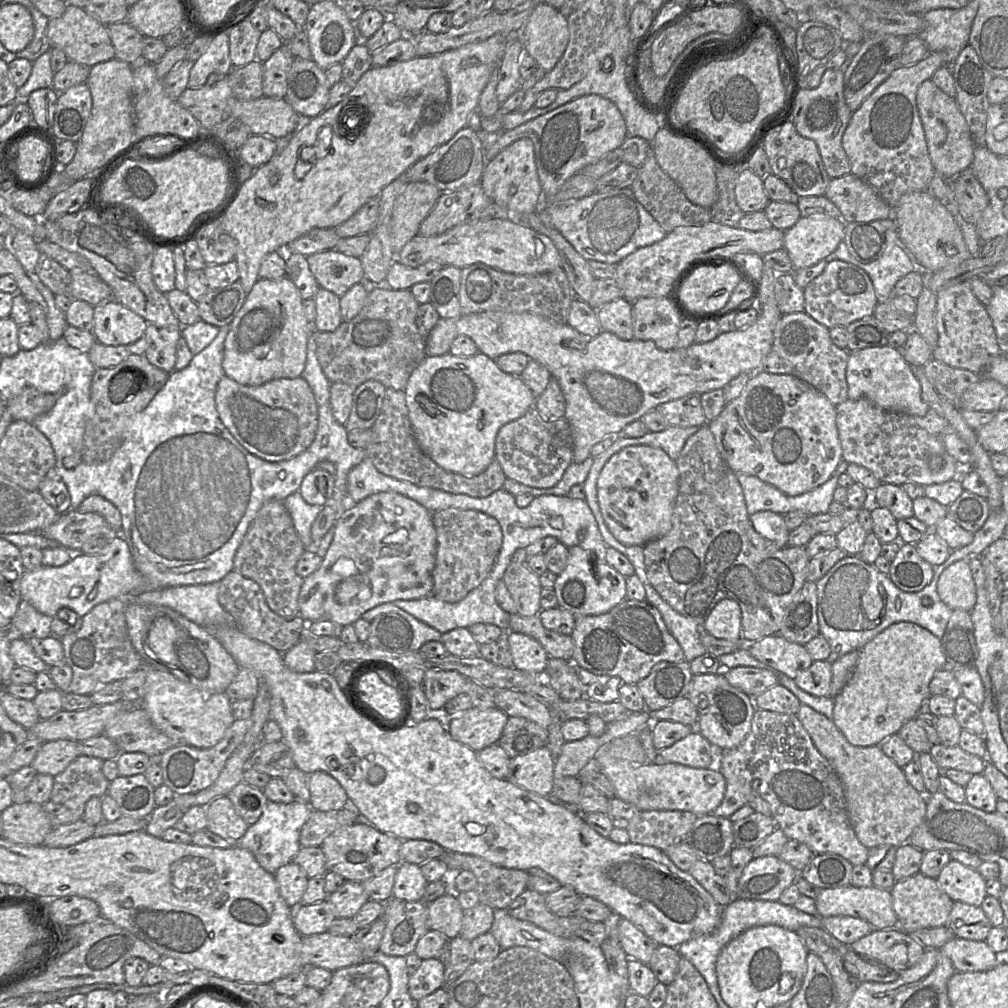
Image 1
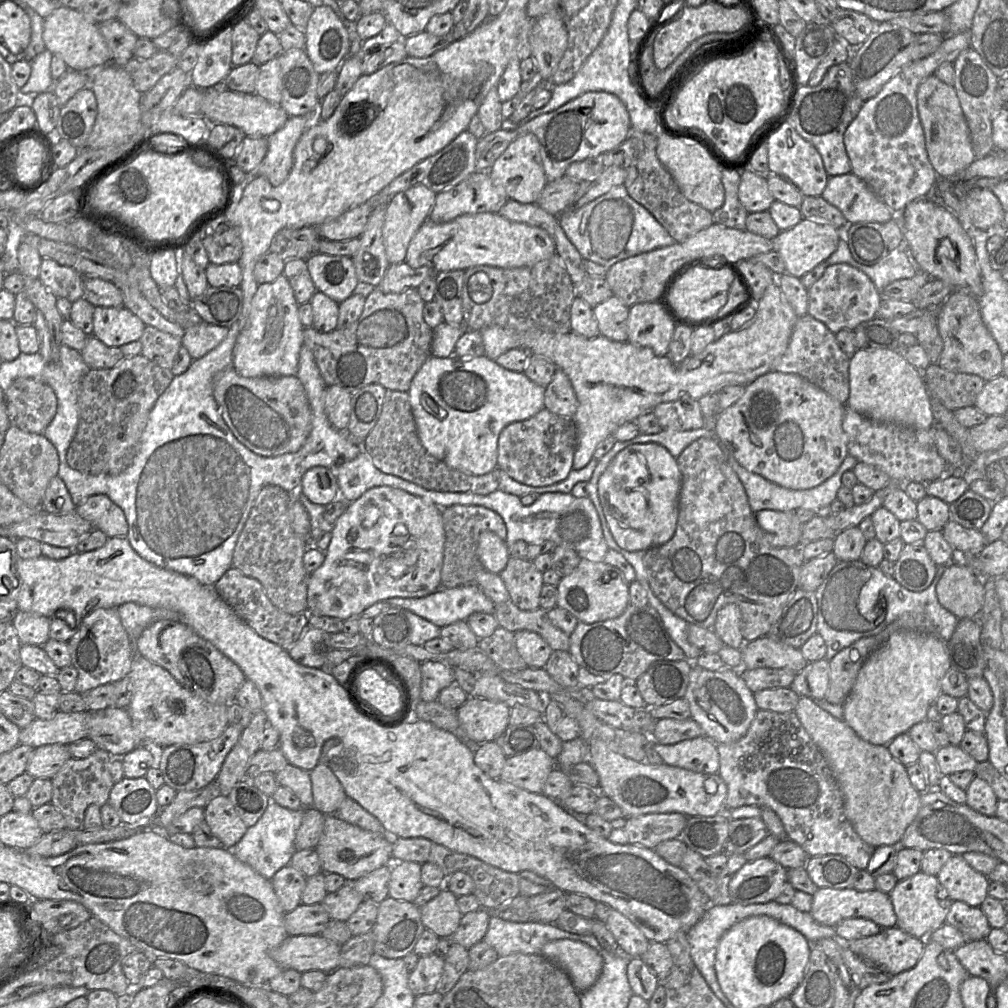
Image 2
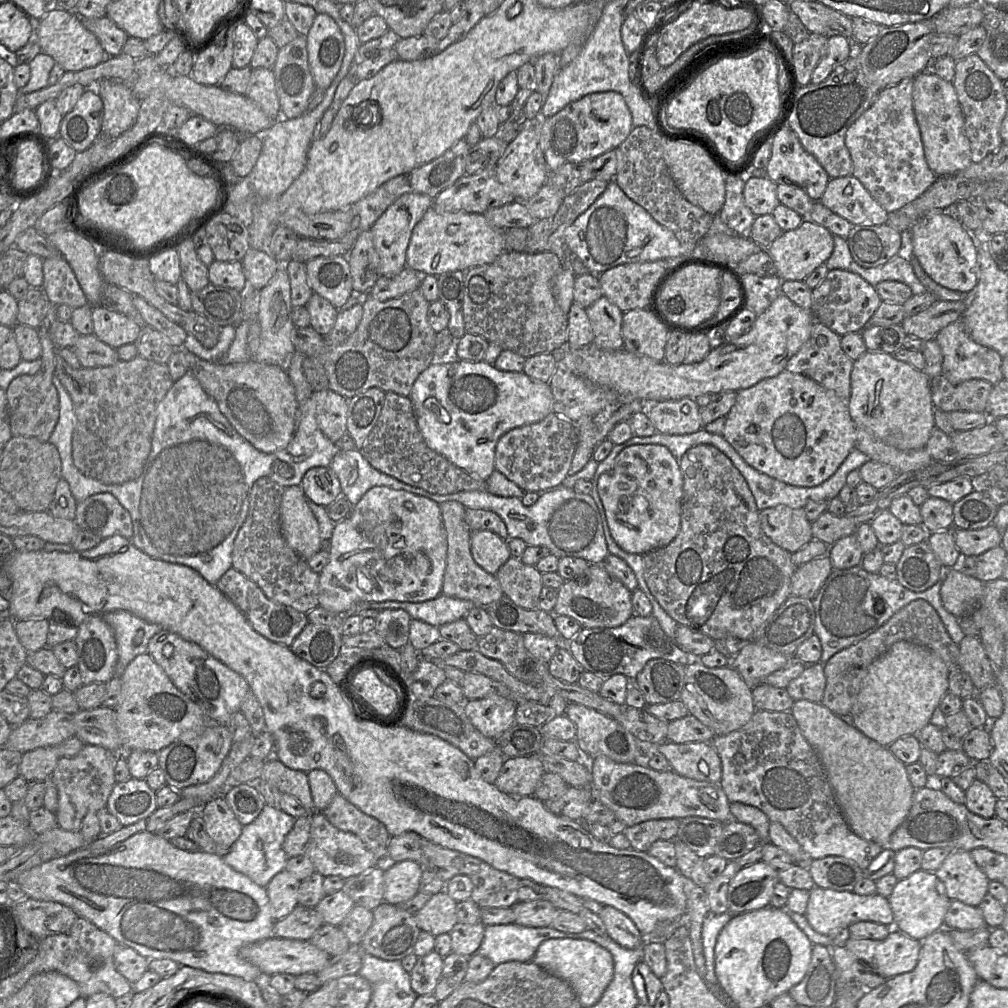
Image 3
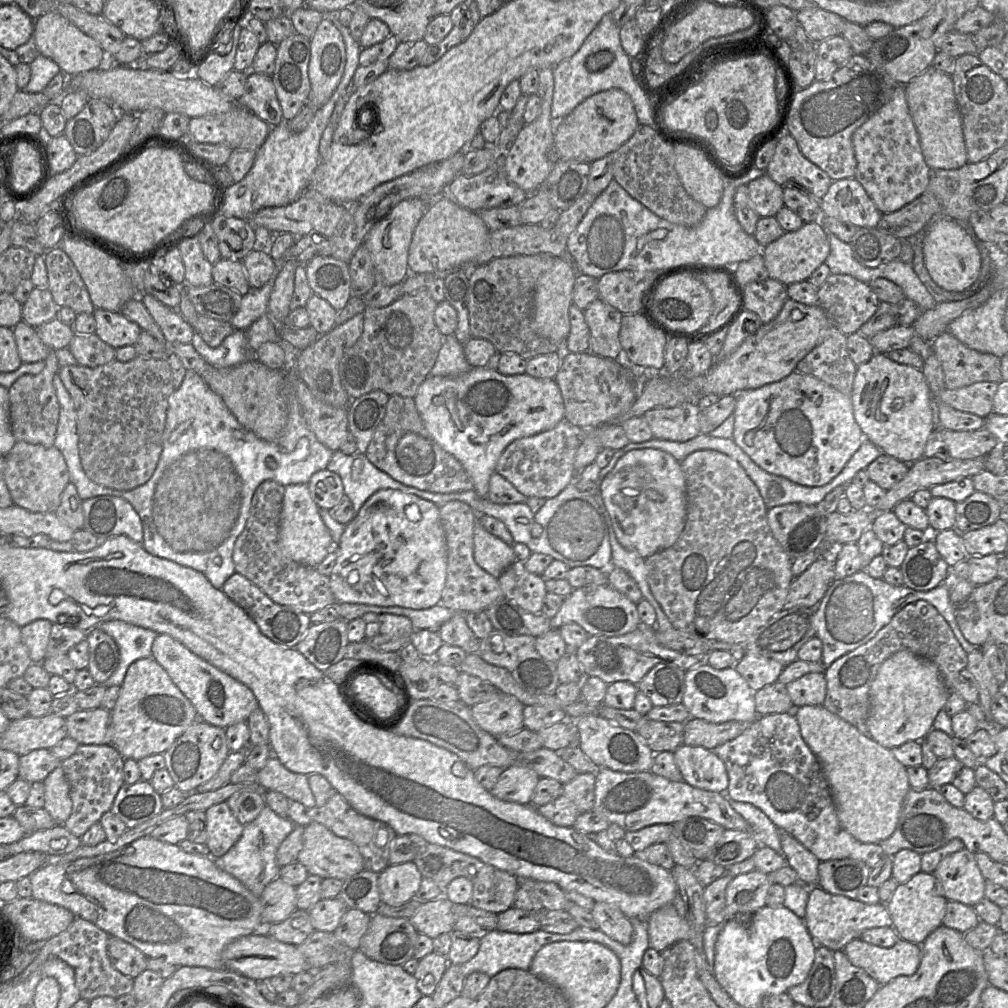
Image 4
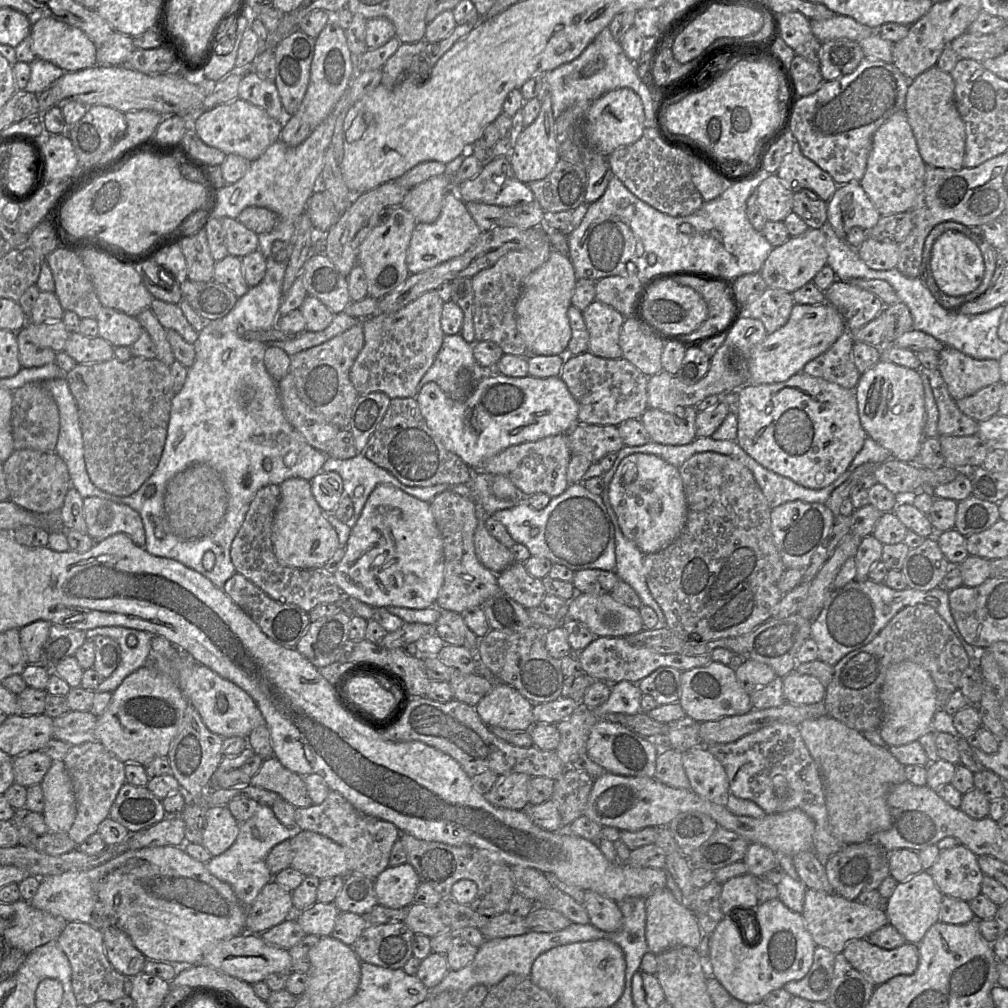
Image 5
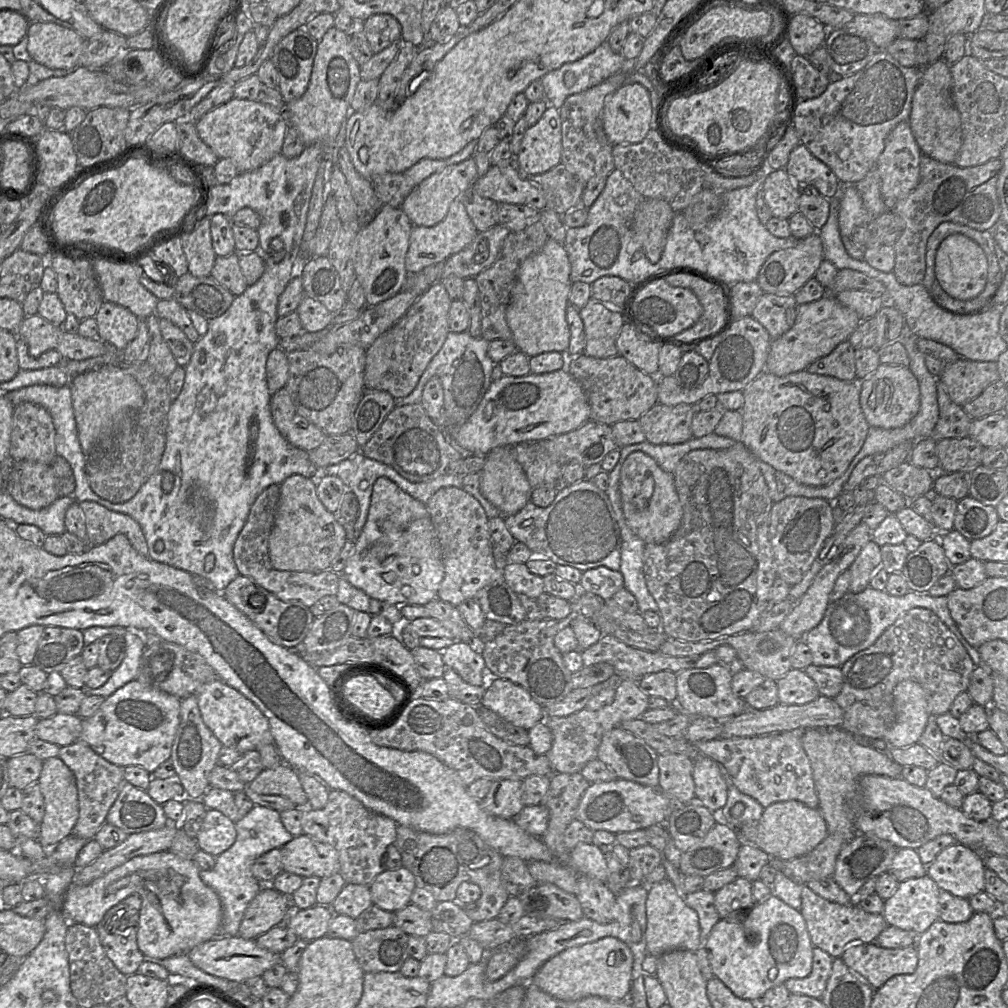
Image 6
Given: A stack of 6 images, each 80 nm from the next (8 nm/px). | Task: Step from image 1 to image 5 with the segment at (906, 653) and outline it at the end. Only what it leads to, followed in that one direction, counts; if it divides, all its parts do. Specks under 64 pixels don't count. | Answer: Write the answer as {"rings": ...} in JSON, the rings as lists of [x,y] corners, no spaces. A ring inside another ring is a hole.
{"rings":[[[902,661],[889,667],[881,689],[881,702],[883,720],[878,731],[887,747],[918,741],[932,729],[934,715],[939,709],[937,689],[930,673],[912,661]]]}

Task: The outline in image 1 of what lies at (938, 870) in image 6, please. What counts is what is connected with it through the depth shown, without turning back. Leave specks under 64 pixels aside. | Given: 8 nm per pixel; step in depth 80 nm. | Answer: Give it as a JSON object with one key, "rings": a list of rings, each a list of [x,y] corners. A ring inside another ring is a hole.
{"rings":[[[951,859],[936,879],[953,902],[981,906],[987,896],[984,877],[959,861]]]}

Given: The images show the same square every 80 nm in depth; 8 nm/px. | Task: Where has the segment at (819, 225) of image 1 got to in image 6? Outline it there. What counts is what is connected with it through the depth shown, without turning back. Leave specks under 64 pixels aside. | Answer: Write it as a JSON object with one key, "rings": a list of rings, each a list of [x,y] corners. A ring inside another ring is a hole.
{"rings":[[[817,232],[799,239],[791,248],[772,253],[762,265],[757,283],[764,293],[777,295],[794,295],[804,284],[815,276],[817,269],[824,260],[822,240]]]}

